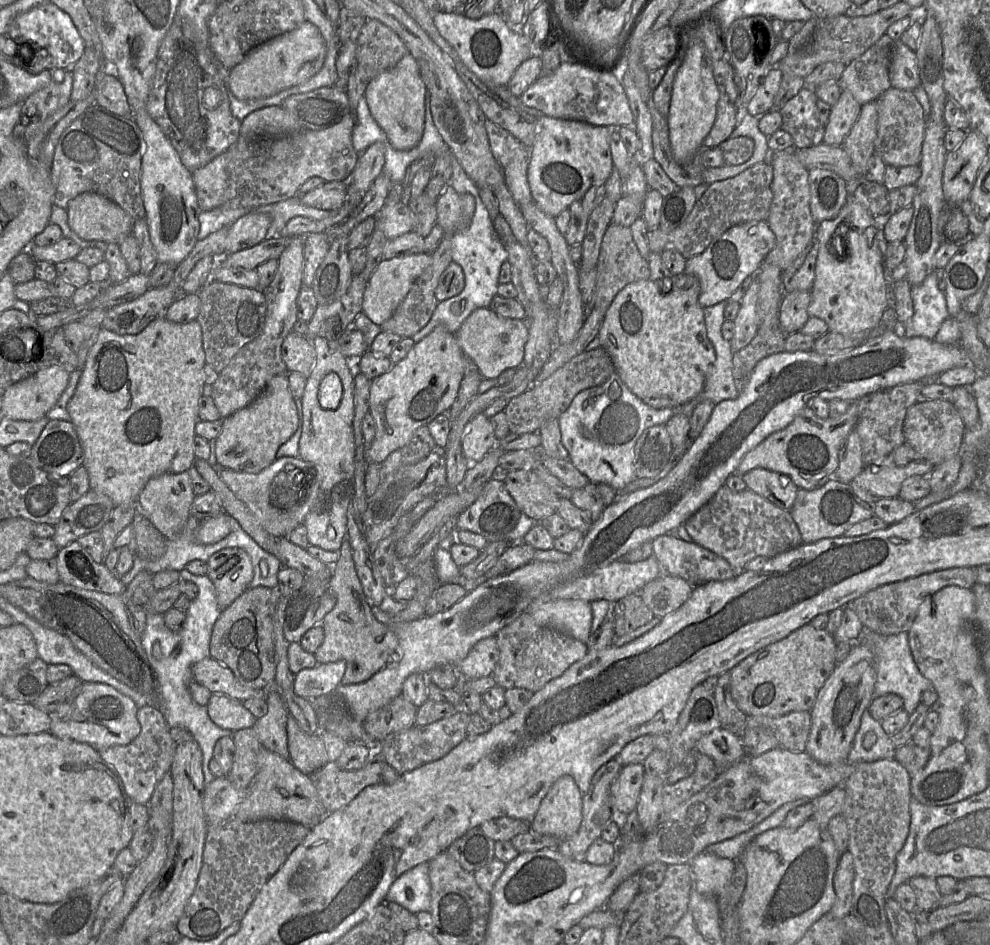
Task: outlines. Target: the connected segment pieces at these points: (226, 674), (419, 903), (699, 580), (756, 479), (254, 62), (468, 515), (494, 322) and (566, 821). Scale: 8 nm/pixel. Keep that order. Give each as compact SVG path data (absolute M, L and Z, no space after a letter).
M211 657L194 664L192 673L196 683L215 695L228 696L240 702L250 698L266 697L267 689L251 689L241 685L228 667Z
M429 862L413 867L396 879L388 891L386 902L396 902L415 915L421 911L430 912Z
M664 534L652 540L653 556L659 561L666 574L680 577L693 587L710 581L730 580L740 571L735 570L729 562L714 552L694 543L677 538L674 534Z
M755 468L741 477L748 490L764 497L783 510L791 510L799 488L788 476L763 468Z
M308 21L252 48L228 74L229 92L239 100L264 98L304 83L322 67L325 43L318 28Z
M500 476L492 477L483 486L479 497L467 509L457 516L456 529L467 530L482 535L488 542L506 541L510 544L521 543L523 538L507 540L507 536L515 529L521 515L514 499L508 492Z
M478 308L462 323L455 336L464 355L476 364L482 377L496 380L504 370L522 366L528 327L524 320L501 317L490 308Z
M572 776L560 777L542 799L537 813L530 823L530 830L541 835L554 836L559 841L572 837L578 831L582 822L582 797L583 794Z

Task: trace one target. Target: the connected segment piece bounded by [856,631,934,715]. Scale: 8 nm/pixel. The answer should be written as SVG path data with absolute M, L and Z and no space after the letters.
M863 631L857 643L868 645L875 654L876 682L874 685L873 697L884 696L888 693L895 693L903 699L903 709L910 715L921 704L921 695L928 689L934 689L930 680L925 678L919 671L912 656L908 633L901 632L895 635L884 636L873 632L865 633L863 642Z

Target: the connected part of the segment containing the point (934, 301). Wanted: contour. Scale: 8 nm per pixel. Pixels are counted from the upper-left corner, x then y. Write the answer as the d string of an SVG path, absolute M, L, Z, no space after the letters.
M933 271L917 286L911 286L913 316L894 328L898 335L933 339L942 323L950 316L946 297L938 287L937 277L941 271Z

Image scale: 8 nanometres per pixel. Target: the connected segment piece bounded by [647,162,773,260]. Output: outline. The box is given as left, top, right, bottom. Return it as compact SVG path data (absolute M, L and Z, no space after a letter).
M762 162L732 178L709 184L680 226L664 231L661 228L648 229L647 240L651 252L661 254L664 250L675 249L688 260L703 253L715 239L731 227L751 221L766 221L773 199L772 180L772 166L768 162Z

